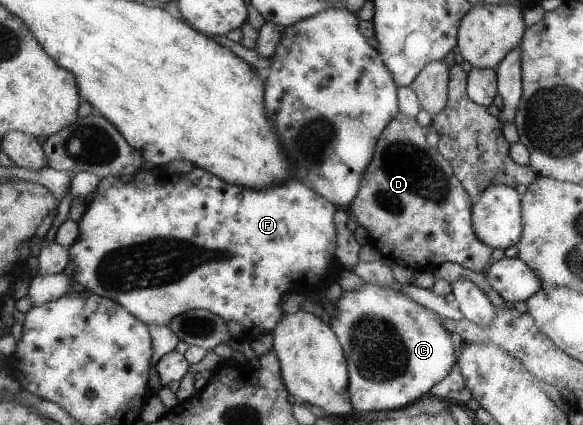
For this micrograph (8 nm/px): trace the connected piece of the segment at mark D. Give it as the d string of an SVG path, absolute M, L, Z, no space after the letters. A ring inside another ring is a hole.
M398 112L377 138L373 160L348 209L368 232L368 243L386 260L403 260L413 270L456 262L484 272L492 249L474 234L472 206L449 161L427 145L422 126Z

